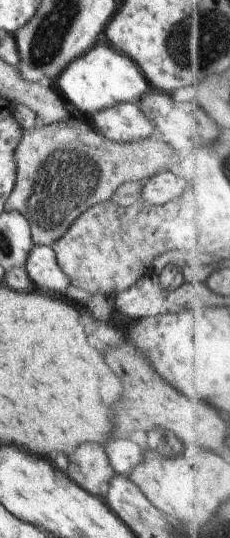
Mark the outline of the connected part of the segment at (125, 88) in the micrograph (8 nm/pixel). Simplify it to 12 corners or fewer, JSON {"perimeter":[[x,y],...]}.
{"perimeter":[[97,43],[55,80],[86,119],[138,103],[150,86],[130,57]]}

